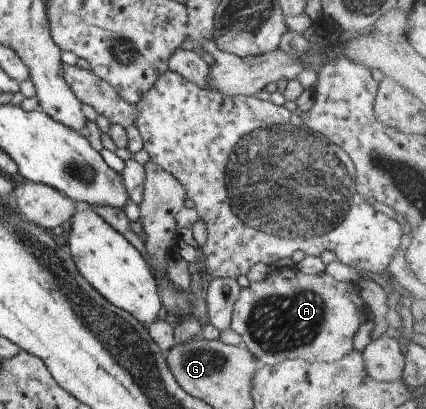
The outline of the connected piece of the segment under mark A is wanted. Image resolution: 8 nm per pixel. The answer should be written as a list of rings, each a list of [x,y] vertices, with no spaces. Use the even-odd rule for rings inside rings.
[[[295,266],[272,268],[260,281],[240,288],[234,301],[230,326],[241,338],[242,346],[266,366],[274,366],[285,360],[302,359],[309,362],[333,363],[352,351],[352,338],[358,330],[367,305],[360,298],[359,288],[350,282],[341,282],[324,271],[304,274]]]

